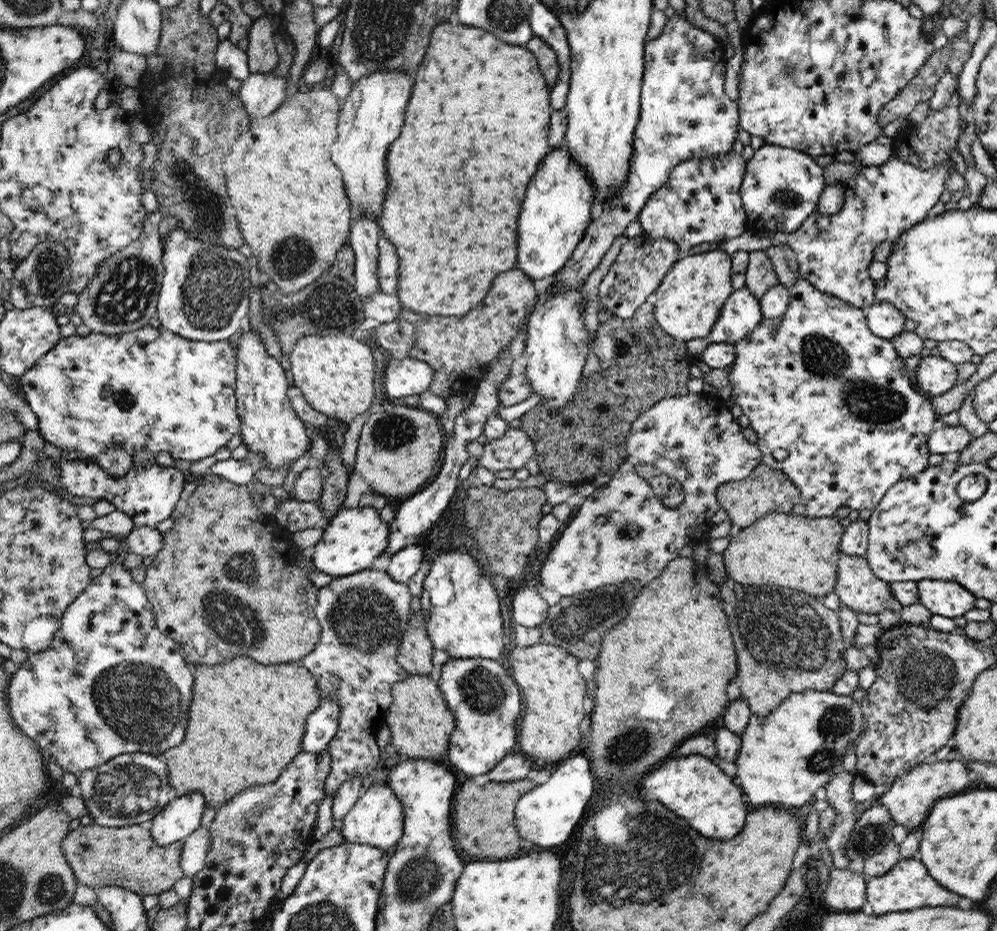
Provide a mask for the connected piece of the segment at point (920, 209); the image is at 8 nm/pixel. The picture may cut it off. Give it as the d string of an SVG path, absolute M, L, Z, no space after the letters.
M890 158L880 166L864 167L850 179L840 182L845 190L845 203L834 214L811 216L800 229L791 233L776 231L776 245L787 244L797 255L799 276L813 283L818 290L825 291L865 310L876 301L876 284L868 275L868 266L873 262L874 248L882 241L894 242L905 230L917 225L928 210L936 204L940 194L946 190L949 168L937 164L932 169L922 170L912 163L898 158Z

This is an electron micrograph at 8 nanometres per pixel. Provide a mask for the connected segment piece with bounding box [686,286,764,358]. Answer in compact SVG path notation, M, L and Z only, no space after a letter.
M745 287L732 292L725 302L718 320L712 326L706 338L694 338L686 341L690 353L700 358L706 347L712 343L728 343L735 345L745 340L757 328L764 315L761 313L761 303Z

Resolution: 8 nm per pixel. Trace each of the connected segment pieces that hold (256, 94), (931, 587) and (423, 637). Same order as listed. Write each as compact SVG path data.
M252 72L241 82L237 95L242 100L250 122L278 110L286 100L287 77L274 77L271 72Z
M925 580L918 581L917 587L920 592L920 604L933 615L958 618L965 616L976 604L976 597L958 582Z
M420 612L413 614L413 620L399 643L397 662L405 667L409 674L430 674L432 670L432 642L426 634L427 622Z

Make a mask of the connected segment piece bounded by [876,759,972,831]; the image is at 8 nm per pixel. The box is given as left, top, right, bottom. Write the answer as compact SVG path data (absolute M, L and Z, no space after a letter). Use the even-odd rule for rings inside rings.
M942 760L931 764L921 763L916 768L910 768L908 772L901 773L893 784L889 785L879 796L876 804L879 803L889 809L894 824L904 826L911 831L924 824L938 801L956 795L956 792L964 792L964 788L969 788L972 784L970 777L962 760Z

